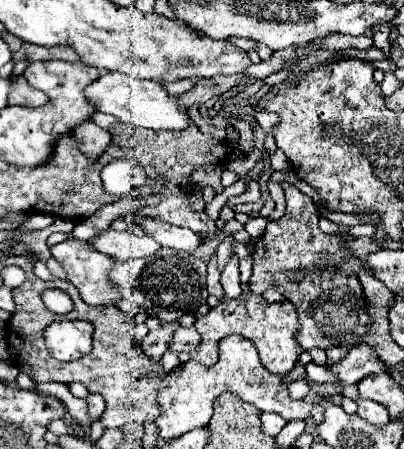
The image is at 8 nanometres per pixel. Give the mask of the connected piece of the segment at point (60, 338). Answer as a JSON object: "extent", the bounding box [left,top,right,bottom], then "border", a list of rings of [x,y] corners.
{"extent":[44,321,92,361],"border":[[[59,321],[46,327],[44,341],[58,361],[74,361],[92,351],[92,325],[86,321]]]}

